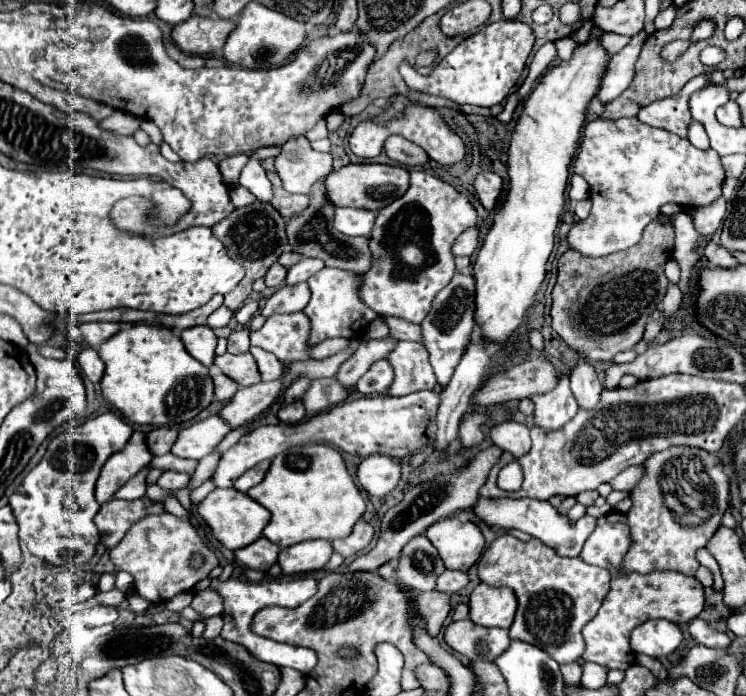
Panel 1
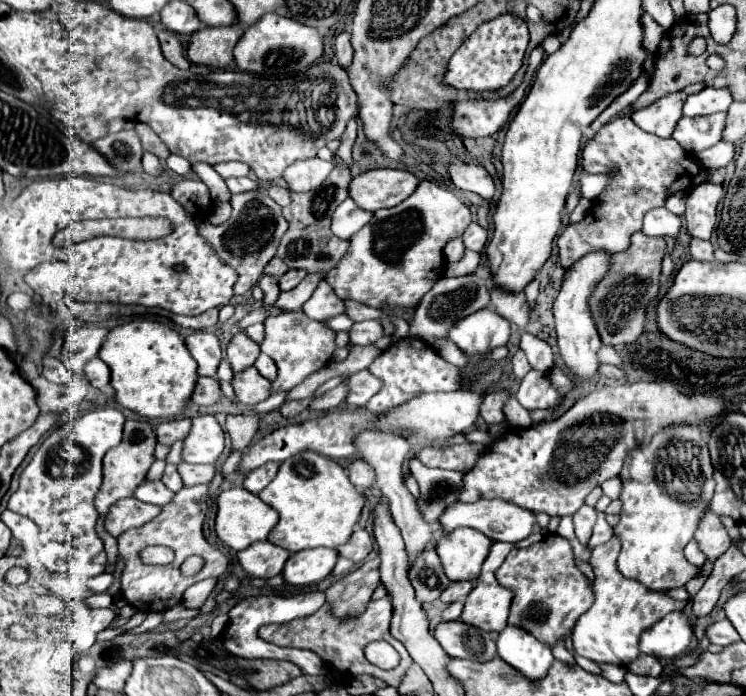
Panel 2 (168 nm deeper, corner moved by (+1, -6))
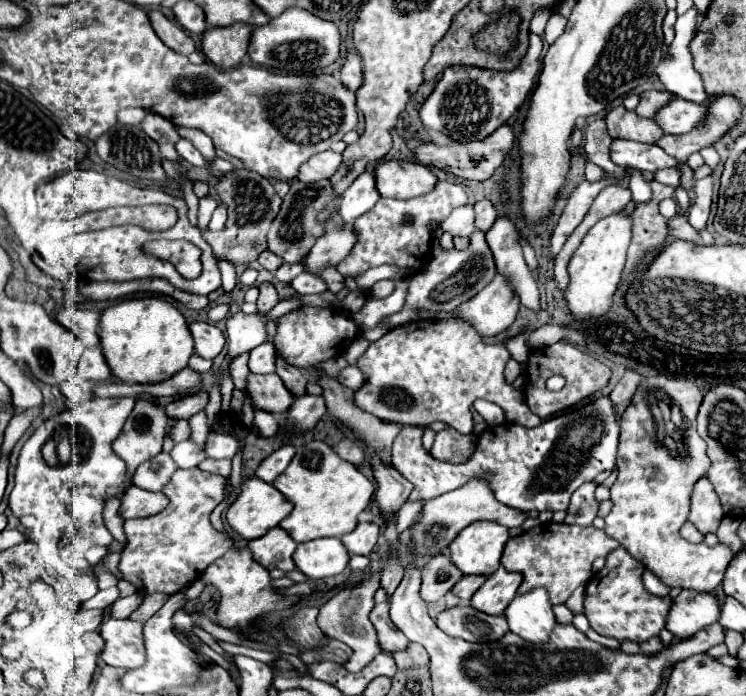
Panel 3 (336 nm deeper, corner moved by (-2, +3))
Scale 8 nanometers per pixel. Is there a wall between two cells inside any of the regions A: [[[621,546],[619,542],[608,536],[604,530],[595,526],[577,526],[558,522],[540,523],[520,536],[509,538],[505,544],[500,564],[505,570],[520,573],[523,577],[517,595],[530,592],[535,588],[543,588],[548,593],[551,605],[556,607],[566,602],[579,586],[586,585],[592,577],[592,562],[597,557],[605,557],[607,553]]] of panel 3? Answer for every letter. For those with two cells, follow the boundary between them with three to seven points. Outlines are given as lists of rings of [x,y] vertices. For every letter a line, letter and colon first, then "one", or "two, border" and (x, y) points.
A: one

